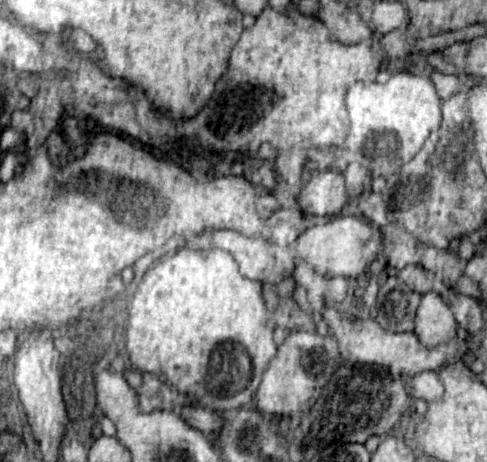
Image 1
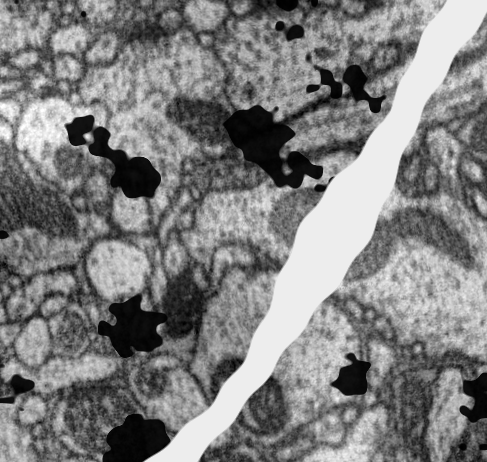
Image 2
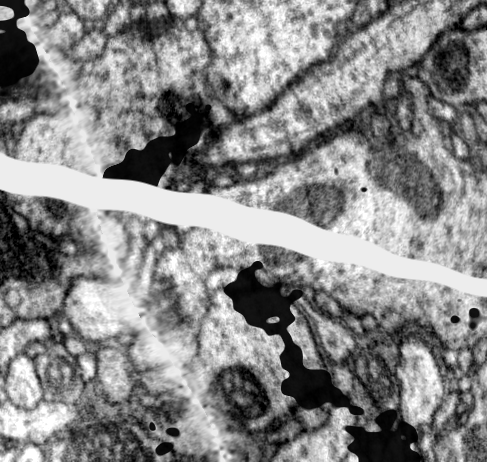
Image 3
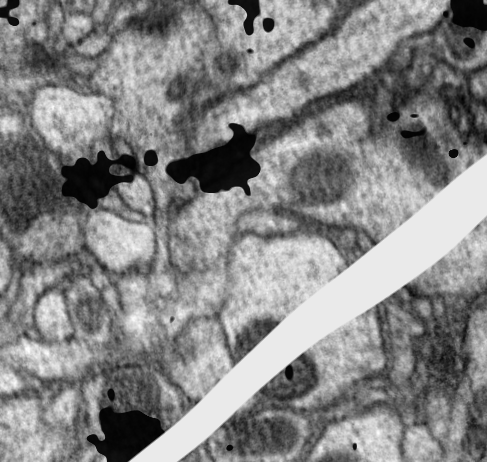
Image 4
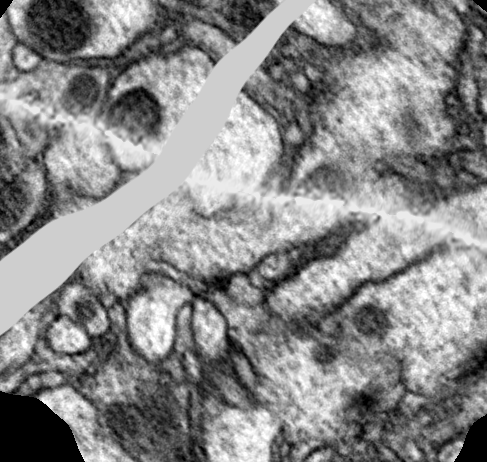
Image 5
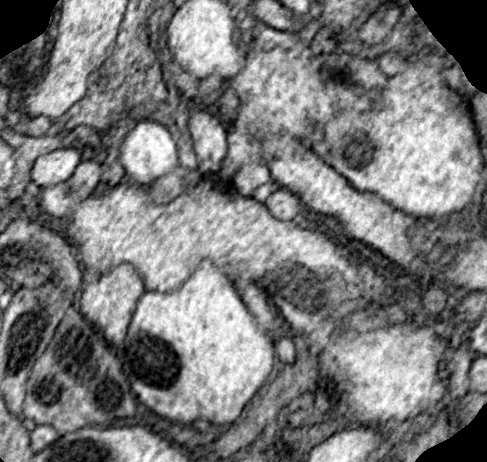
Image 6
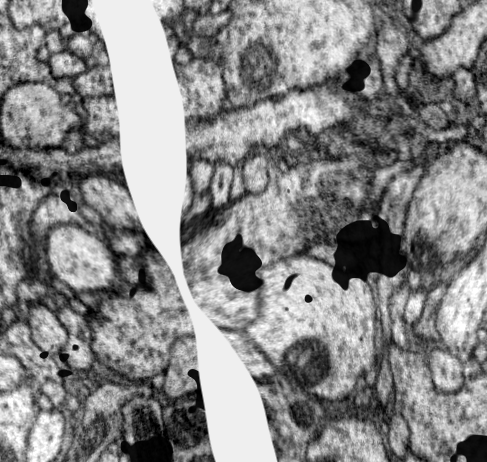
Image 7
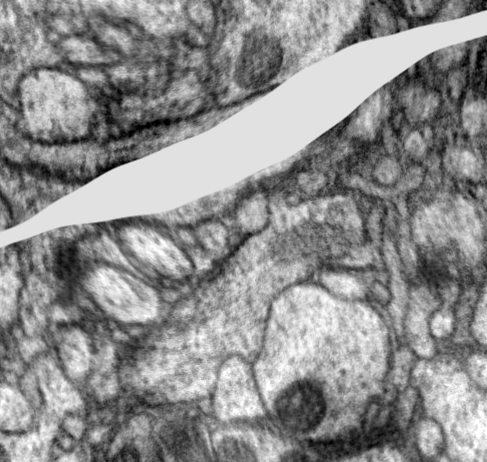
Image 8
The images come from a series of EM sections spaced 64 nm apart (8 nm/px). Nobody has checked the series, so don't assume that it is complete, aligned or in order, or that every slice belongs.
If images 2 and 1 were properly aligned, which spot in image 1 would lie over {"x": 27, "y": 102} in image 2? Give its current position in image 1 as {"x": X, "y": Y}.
{"x": 429, "y": 81}

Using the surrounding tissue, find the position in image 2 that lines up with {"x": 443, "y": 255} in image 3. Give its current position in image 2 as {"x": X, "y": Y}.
{"x": 484, "y": 297}

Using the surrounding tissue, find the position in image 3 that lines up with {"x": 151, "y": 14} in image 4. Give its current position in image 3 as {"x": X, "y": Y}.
{"x": 143, "y": 24}

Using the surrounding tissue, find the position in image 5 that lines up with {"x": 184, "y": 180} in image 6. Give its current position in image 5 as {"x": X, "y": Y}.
{"x": 177, "y": 292}

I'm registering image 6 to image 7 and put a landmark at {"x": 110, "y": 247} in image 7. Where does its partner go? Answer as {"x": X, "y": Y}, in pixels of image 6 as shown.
{"x": 177, "y": 155}

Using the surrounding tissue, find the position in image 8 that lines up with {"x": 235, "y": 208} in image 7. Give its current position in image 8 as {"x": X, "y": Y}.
{"x": 240, "y": 252}

